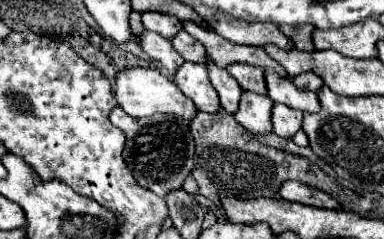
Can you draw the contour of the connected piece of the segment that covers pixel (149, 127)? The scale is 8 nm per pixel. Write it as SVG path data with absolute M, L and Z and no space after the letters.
M120 107L112 109L110 121L126 135L124 161L140 187L148 187L152 193L160 197L164 197L172 189L182 187L182 181L190 175L194 167L194 159L192 159L194 139L188 121L172 115L152 115L146 119L132 119Z

